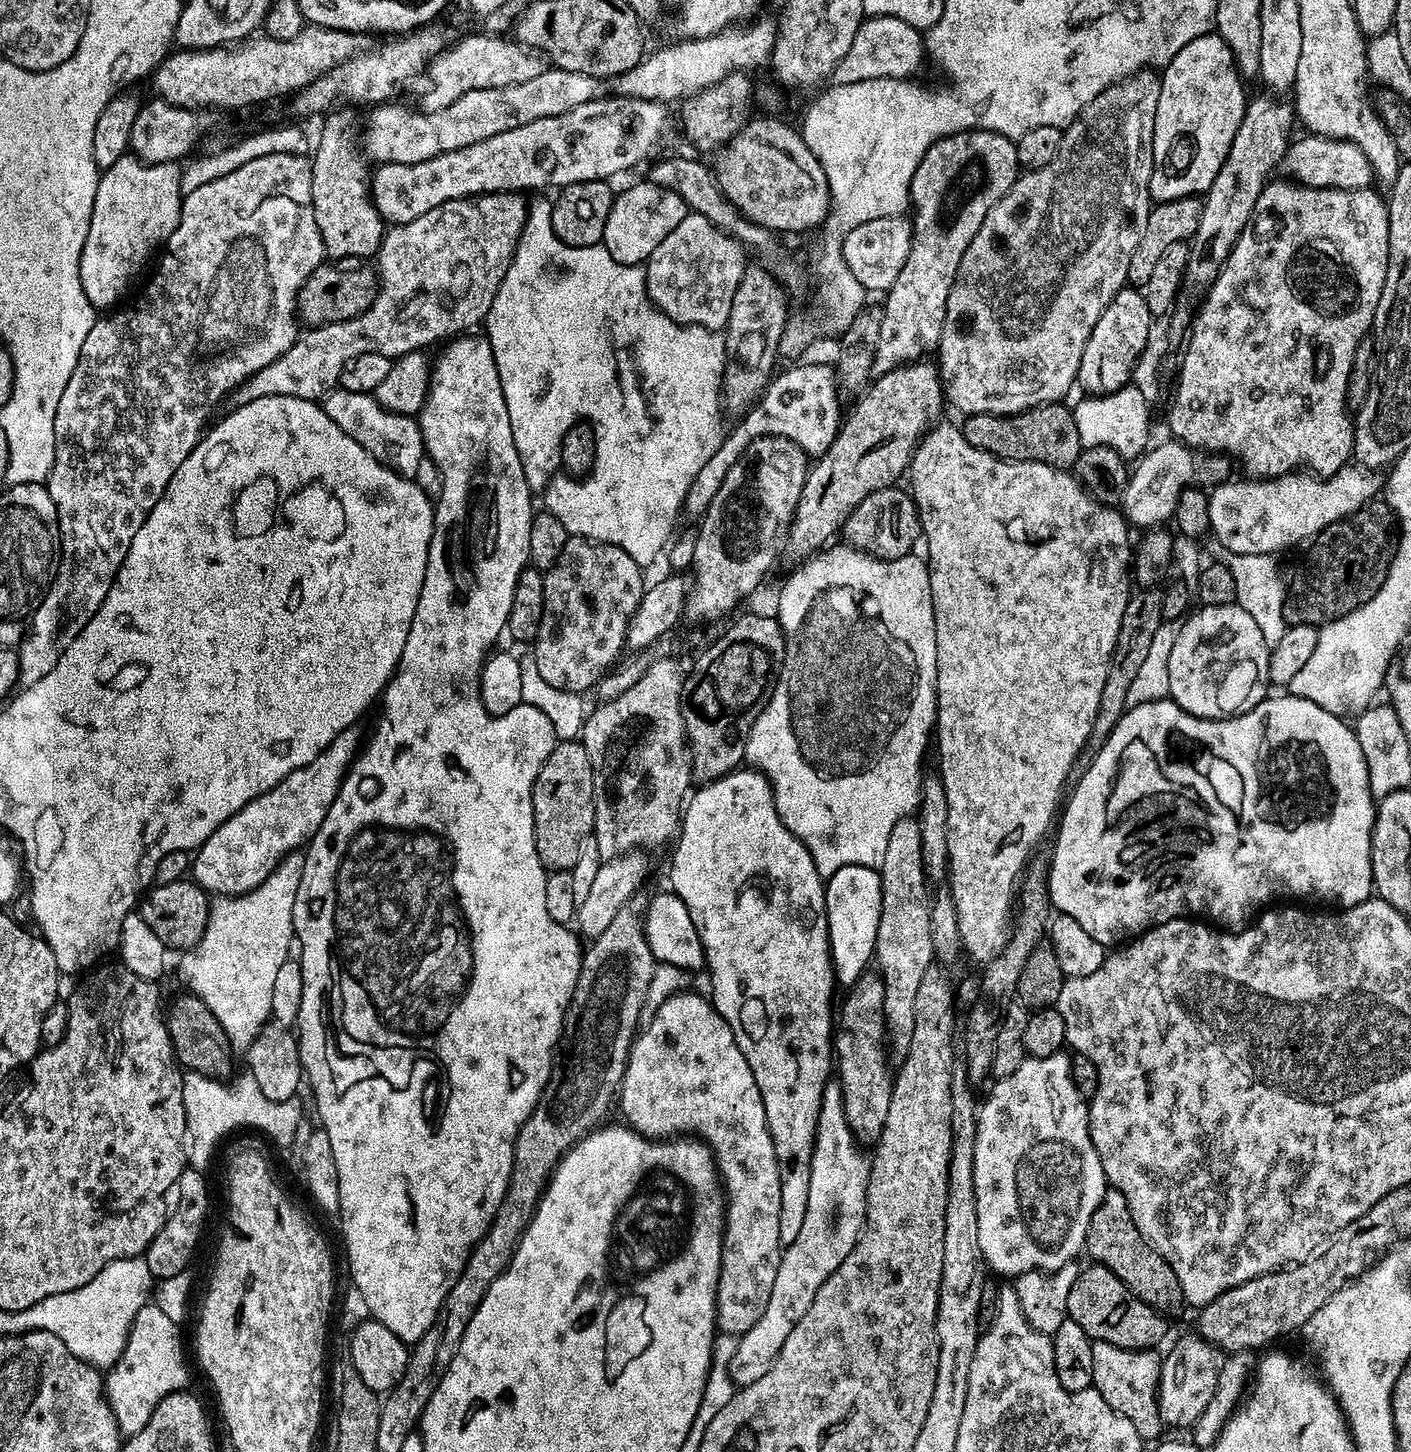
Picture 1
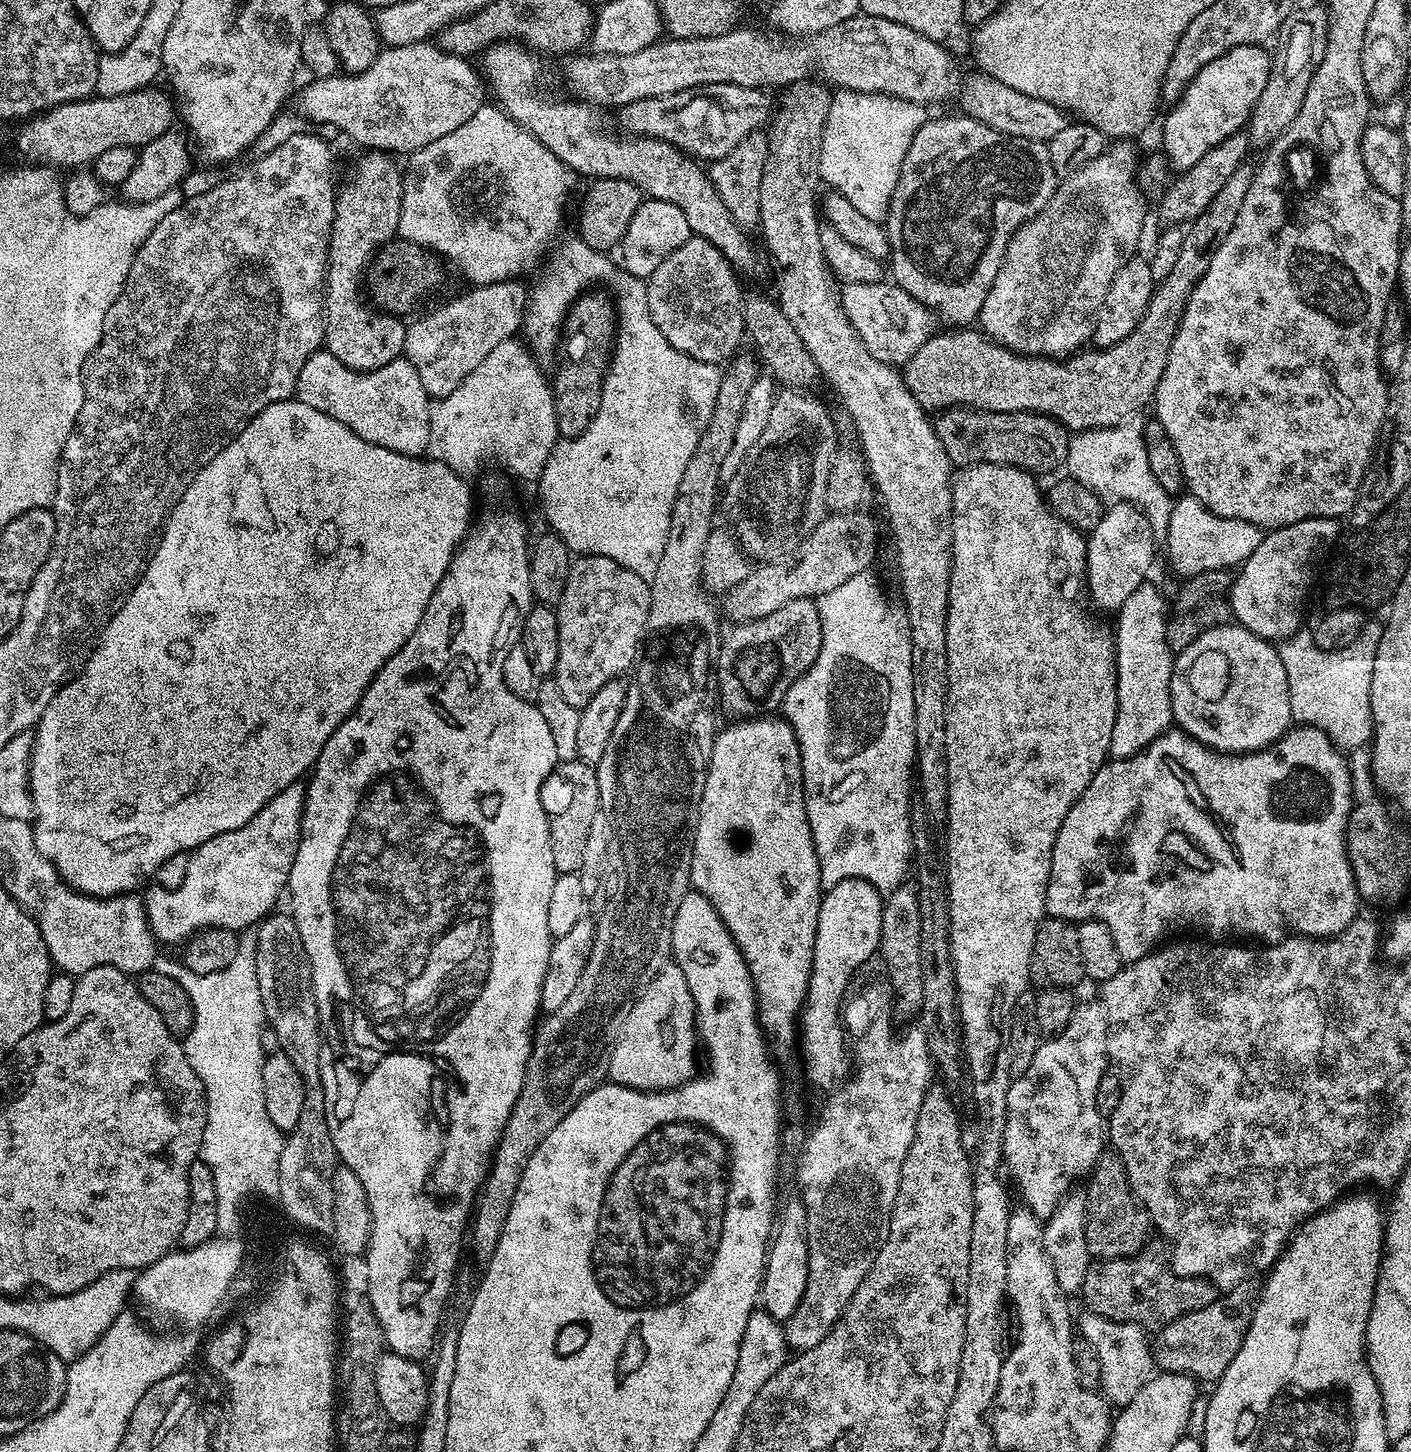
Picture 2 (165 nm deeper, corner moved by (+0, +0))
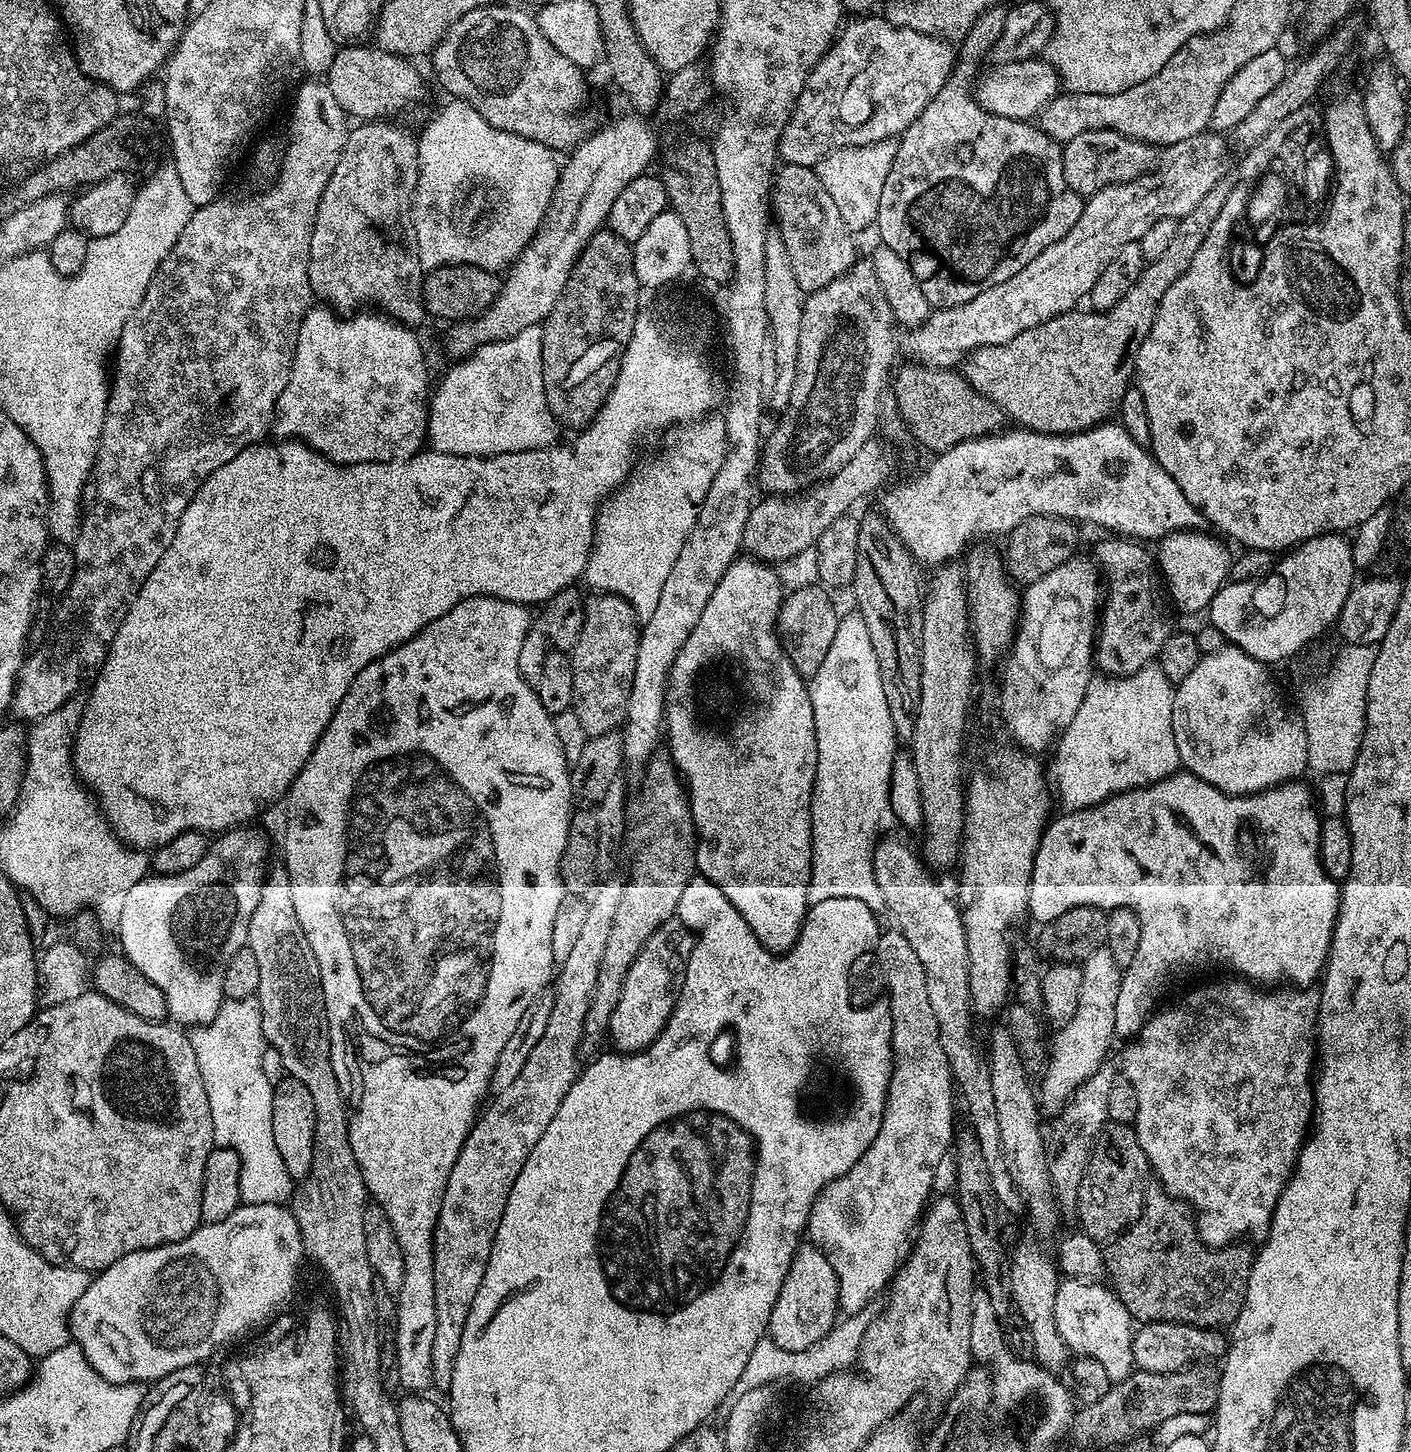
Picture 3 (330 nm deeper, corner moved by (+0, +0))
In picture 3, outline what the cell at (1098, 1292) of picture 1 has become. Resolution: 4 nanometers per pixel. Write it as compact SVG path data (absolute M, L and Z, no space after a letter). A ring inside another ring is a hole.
M1153 1186L1144 1193L1144 1205L1139 1218L1103 1249L1102 1268L1106 1276L1108 1272L1107 1283L1122 1306L1130 1310L1133 1321L1146 1324L1174 1322L1219 1329L1224 1326L1220 1324L1231 1325L1244 1305L1248 1275L1254 1259L1253 1249L1248 1249L1246 1245L1237 1242L1227 1244L1224 1248L1209 1248L1196 1230L1192 1209L1163 1188Z

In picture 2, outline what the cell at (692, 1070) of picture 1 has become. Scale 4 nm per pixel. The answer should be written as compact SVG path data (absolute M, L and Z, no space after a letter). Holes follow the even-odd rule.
M675 962L665 964L664 969L641 990L636 997L630 1014L620 1031L620 1037L608 1055L607 1079L639 1092L661 1092L667 1088L676 1088L697 1075L696 1052L698 1056L698 1033L696 1030L696 1007L686 982L686 974Z

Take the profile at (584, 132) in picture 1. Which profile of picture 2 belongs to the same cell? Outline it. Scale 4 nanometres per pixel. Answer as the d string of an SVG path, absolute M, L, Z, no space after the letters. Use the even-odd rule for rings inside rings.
M704 84L695 89L694 95L691 91L675 92L667 100L663 96L655 96L630 102L619 109L618 116L625 133L647 136L650 140L664 140L696 158L719 158L730 154L740 140L769 121L772 105L767 96L765 91L758 88L739 88L736 84L719 88L714 84ZM692 96L696 96L696 100ZM664 104L668 104L665 112Z

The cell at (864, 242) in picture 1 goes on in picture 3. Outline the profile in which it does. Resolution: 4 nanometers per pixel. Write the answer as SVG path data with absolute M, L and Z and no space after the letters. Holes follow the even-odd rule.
M784 164L775 173L774 187L770 195L774 224L784 243L790 270L794 270L794 278L798 282L800 291L805 294L825 288L829 280L838 278L843 272L849 272L858 259L856 248L852 245L853 233L842 222L838 206L834 206L834 198L830 198L828 191L818 182L813 183L812 188L812 208L816 211L812 216L812 224L816 229L811 236L806 229L800 228L800 180L811 181L813 176L812 168Z

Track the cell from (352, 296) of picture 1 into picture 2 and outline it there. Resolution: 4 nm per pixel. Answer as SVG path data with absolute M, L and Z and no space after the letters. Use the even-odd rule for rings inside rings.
M394 238L377 252L376 257L373 258L372 263L366 269L366 292L370 297L371 303L377 309L383 310L388 314L404 314L400 312L410 311L419 300L426 299L443 282L444 268L440 263L442 263L441 257L433 254L422 245L415 244L409 240Z

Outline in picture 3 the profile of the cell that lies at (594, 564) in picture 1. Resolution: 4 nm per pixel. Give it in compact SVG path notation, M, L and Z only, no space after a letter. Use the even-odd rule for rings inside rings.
M592 594L584 605L584 621L582 632L578 634L578 642L570 650L572 673L574 674L574 694L572 708L578 722L582 722L584 731L589 737L601 736L607 732L617 731L625 721L625 704L631 690L634 674L635 658L638 655L638 642L641 625L638 617L628 602L620 596L611 594Z

